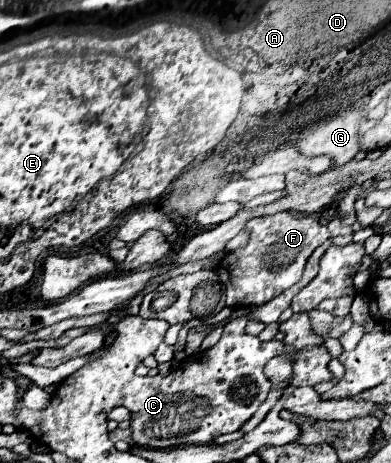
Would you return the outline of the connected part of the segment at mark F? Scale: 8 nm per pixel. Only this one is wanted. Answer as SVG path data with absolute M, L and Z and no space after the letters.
M293 212L252 218L245 225L245 230L251 234L249 244L237 252L227 254L217 266L217 274L227 286L229 308L251 304L261 306L283 290L291 288L301 278L303 266L311 252L331 236L327 226L323 226L315 216Z

